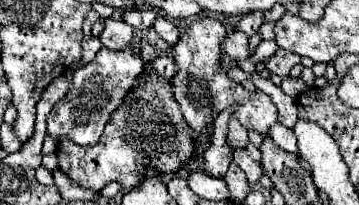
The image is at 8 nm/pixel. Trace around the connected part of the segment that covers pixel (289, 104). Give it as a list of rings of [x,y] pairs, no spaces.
[[[253,74],[253,84],[265,92],[273,104],[277,104],[277,112],[279,112],[279,124],[283,124],[285,128],[293,130],[295,122],[297,122],[297,106],[295,100],[291,96],[287,96],[279,86],[275,86],[271,80],[263,80],[259,74]]]

